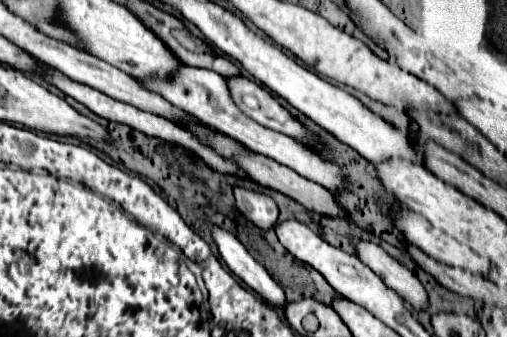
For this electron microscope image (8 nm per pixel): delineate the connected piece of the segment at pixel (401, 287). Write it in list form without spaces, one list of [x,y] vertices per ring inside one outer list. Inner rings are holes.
[[[358,241],[358,257],[364,265],[368,265],[384,283],[392,287],[406,303],[410,303],[418,311],[428,309],[428,295],[418,277],[402,267],[396,259],[392,259],[382,247],[370,241]]]

